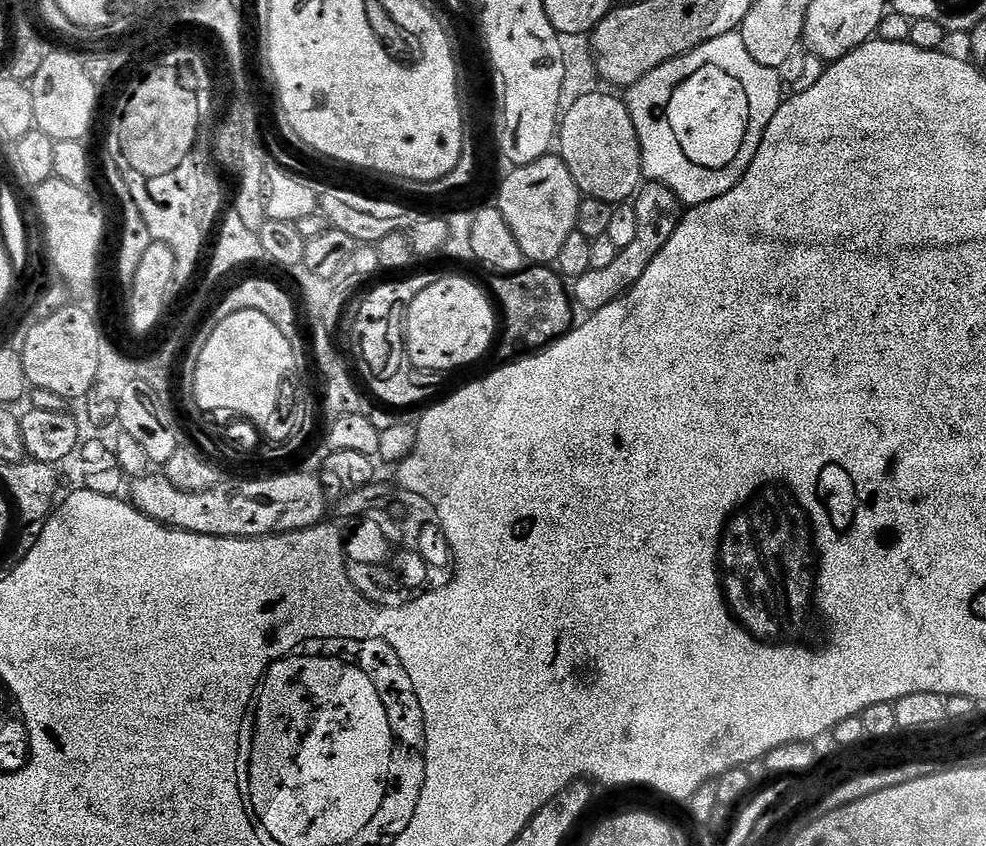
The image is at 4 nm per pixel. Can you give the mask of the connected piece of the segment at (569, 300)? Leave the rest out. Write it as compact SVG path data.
M525 266L520 272L496 274L491 278L490 292L502 313L502 335L498 340L501 361L512 362L525 354L535 354L572 331L574 300L565 277L555 267Z

